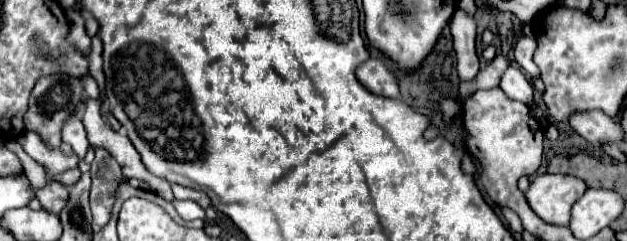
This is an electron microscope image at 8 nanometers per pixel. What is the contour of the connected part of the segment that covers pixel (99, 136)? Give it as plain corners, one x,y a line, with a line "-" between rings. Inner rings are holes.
102,96
96,98
96,100
86,98
86,108
84,108
84,114
82,114
82,122
84,122
84,128
88,132
90,144
94,148
104,148
106,152
110,152
116,158
116,162
122,166
122,174
126,178
142,180
154,194
172,202
174,194
172,194
170,184
164,178
158,178
158,176
154,176
146,170
146,166
140,160
140,154
132,146
130,138
122,132
112,130
110,124
104,122
104,118
100,114
100,106
102,106

